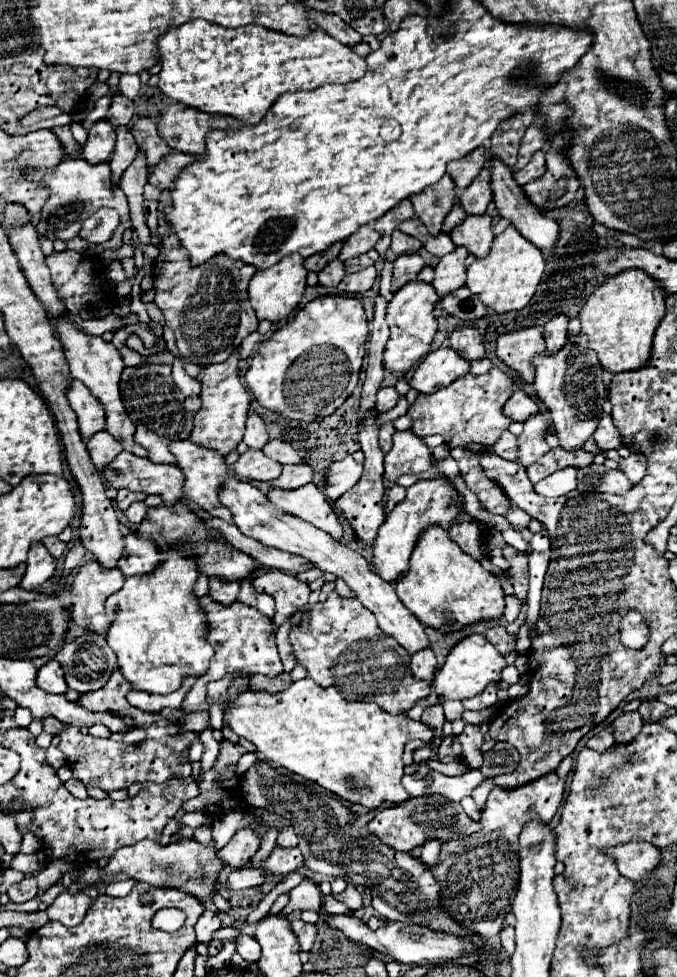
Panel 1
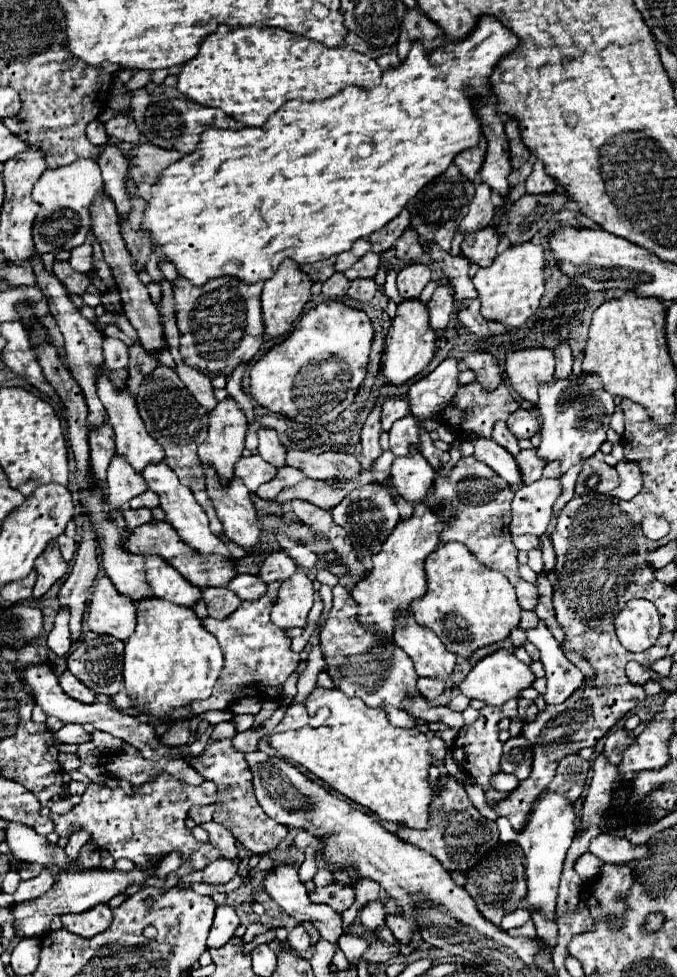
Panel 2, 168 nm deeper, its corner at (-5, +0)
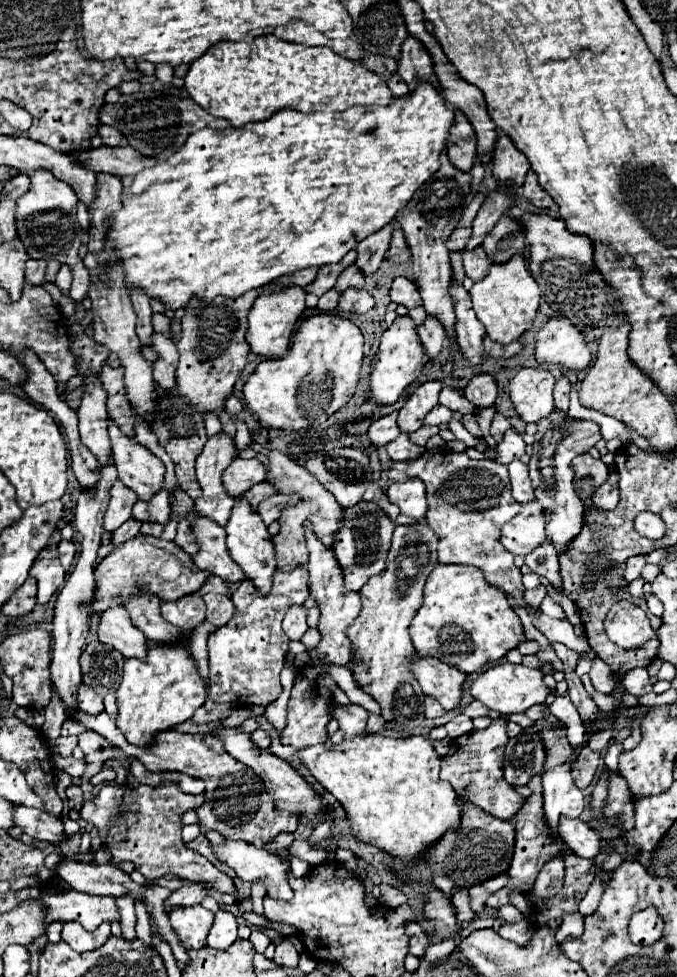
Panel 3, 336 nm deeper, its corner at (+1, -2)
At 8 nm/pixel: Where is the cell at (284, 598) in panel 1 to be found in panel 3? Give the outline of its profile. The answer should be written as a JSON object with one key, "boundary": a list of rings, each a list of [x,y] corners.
{"boundary":[[[291,607],[287,611],[285,621],[283,621],[283,629],[285,629],[285,633],[287,633],[289,639],[299,641],[303,637],[303,633],[307,631],[305,615],[307,615],[307,609],[305,607]]]}

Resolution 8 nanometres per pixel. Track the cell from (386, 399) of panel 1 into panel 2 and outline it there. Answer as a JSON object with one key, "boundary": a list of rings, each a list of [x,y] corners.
{"boundary":[[[393,397],[383,403],[383,413],[381,413],[381,429],[389,431],[393,421],[405,417],[409,413],[409,405],[403,397]]]}

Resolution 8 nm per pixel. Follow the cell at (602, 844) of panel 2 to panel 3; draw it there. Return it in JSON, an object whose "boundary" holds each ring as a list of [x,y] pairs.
{"boundary":[[[567,819],[559,821],[559,835],[569,845],[569,849],[585,859],[593,859],[601,851],[601,841],[597,833],[581,819]]]}

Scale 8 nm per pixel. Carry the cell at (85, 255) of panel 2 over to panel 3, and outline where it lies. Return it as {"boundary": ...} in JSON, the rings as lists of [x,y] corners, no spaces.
{"boundary":[[[61,265],[59,273],[57,273],[55,285],[59,287],[59,291],[61,291],[63,295],[69,295],[69,289],[71,289],[71,269],[67,269],[65,265]]]}

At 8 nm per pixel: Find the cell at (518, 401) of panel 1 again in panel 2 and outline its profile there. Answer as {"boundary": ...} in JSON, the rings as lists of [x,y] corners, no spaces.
{"boundary":[[[517,409],[509,415],[507,425],[517,439],[531,439],[539,433],[539,417],[533,409]]]}

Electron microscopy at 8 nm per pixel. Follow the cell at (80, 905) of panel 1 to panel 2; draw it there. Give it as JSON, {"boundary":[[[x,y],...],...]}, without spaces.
{"boundary":[[[101,903],[89,911],[83,911],[79,915],[69,913],[69,915],[61,915],[61,923],[67,931],[81,935],[81,937],[93,937],[101,931],[105,931],[105,927],[109,927],[111,923],[111,909],[109,905]]]}

